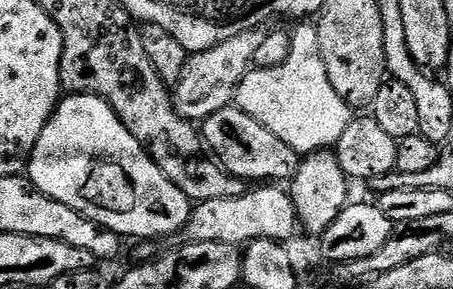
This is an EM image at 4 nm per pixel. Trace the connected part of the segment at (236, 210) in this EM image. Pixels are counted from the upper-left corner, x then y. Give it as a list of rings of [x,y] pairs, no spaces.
[[[258,184],[248,188],[240,196],[220,196],[220,200],[204,200],[191,209],[184,234],[192,242],[223,242],[229,246],[245,247],[256,240],[272,240],[283,244],[289,243],[294,233],[299,233],[298,213],[289,193],[278,184]]]

